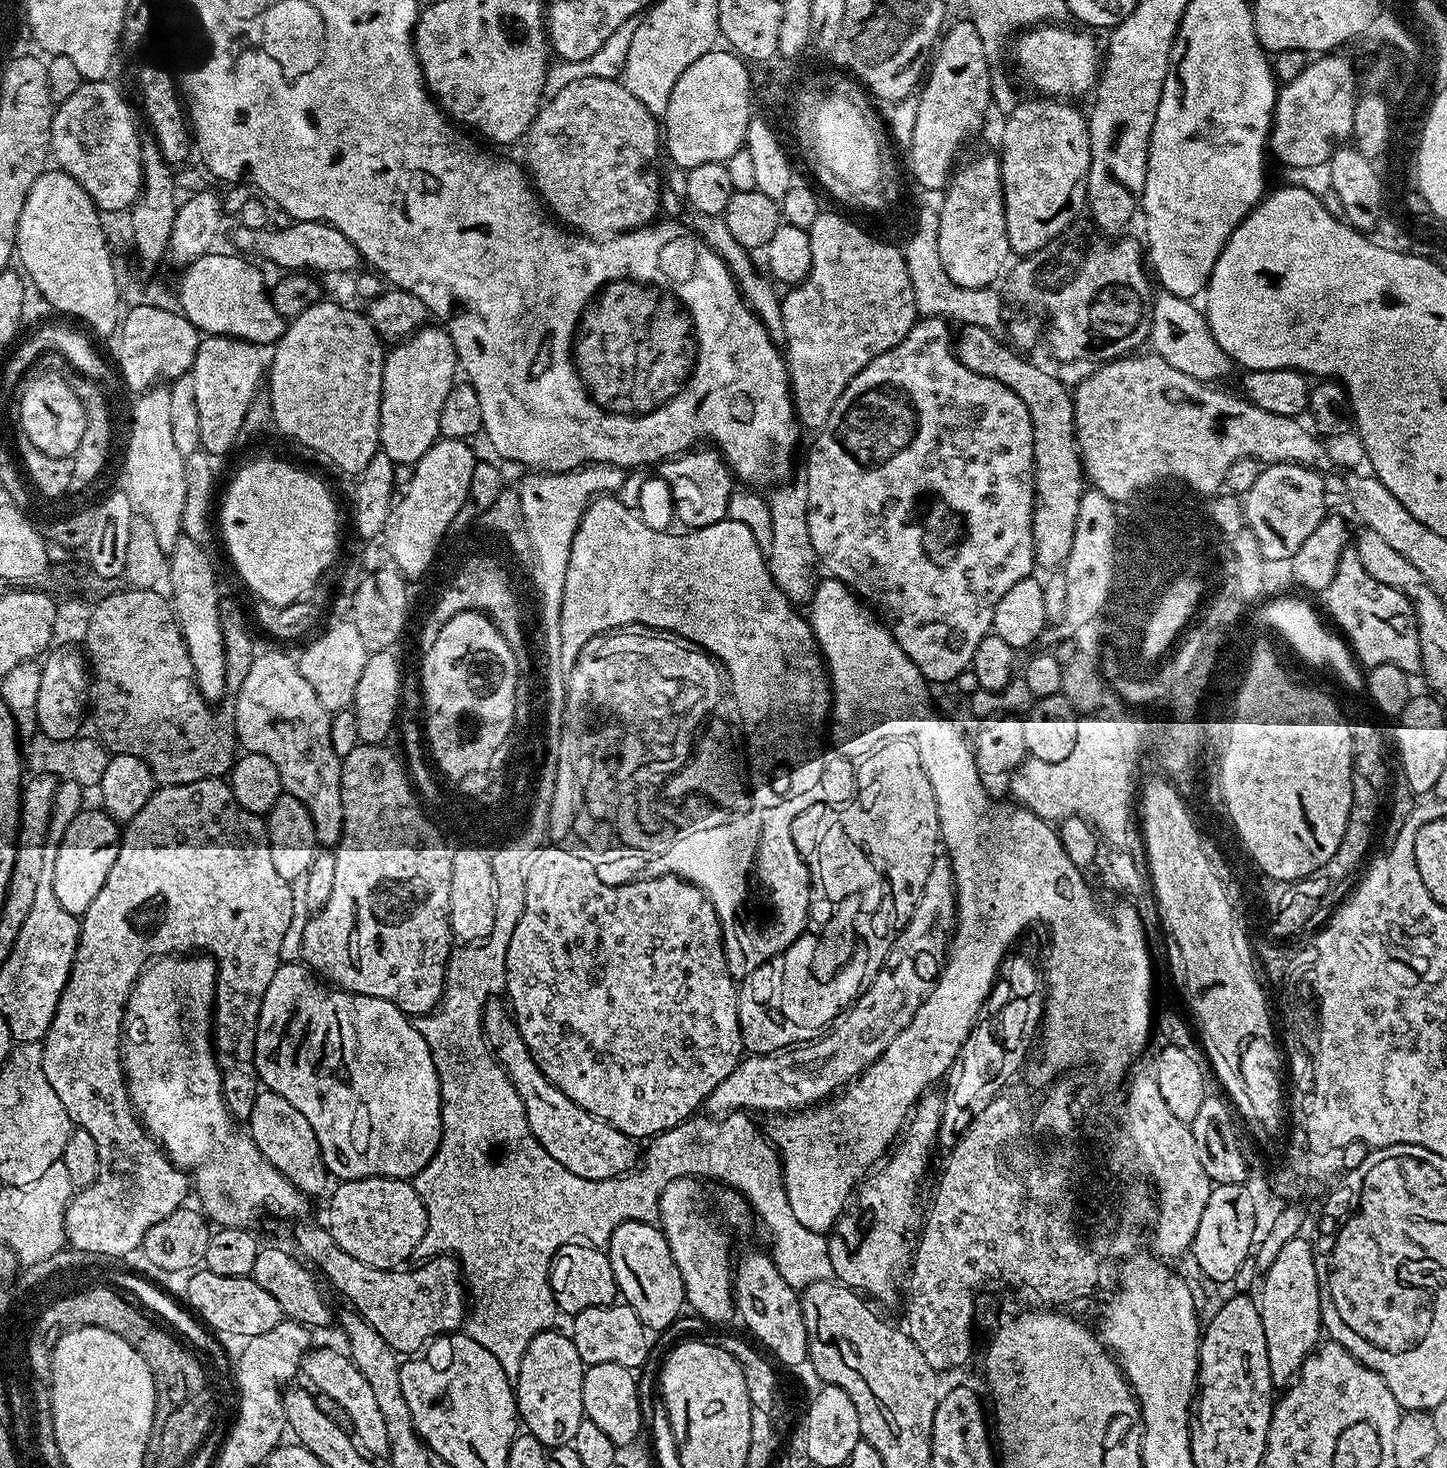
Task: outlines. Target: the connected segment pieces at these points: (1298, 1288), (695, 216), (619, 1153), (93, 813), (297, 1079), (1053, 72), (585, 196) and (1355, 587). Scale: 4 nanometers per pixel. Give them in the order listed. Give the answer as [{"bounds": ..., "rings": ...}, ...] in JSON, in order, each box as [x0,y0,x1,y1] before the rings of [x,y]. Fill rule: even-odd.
[{"bounds":[1258,1235,1322,1390],"rings":[[[1303,1235],[1295,1236],[1286,1242],[1286,1246],[1282,1246],[1282,1250],[1278,1250],[1278,1258],[1268,1264],[1259,1285],[1258,1307],[1262,1330],[1266,1330],[1266,1358],[1270,1358],[1272,1383],[1280,1390],[1287,1389],[1300,1375],[1300,1367],[1322,1340],[1316,1253],[1313,1245],[1309,1241],[1307,1244],[1304,1239]]]},{"bounds":[690,212,786,346],"rings":[[[692,212],[690,218],[692,218],[690,221],[692,231],[717,252],[732,277],[736,279],[736,287],[739,288],[744,303],[748,305],[749,313],[760,319],[762,326],[768,331],[768,336],[777,346],[783,345],[786,341],[786,328],[782,322],[782,308],[780,306],[782,296],[777,285],[763,271],[756,272],[756,264],[752,261],[753,253],[747,248],[738,246],[738,242],[730,235],[723,216]]]},{"bounds":[484,998,637,1180],"rings":[[[493,998],[484,1008],[484,1038],[492,1050],[492,1055],[504,1067],[510,1082],[518,1090],[518,1096],[522,1098],[522,1106],[526,1110],[526,1122],[530,1126],[534,1138],[538,1138],[538,1142],[546,1150],[546,1154],[550,1154],[550,1158],[554,1158],[554,1162],[562,1162],[562,1166],[566,1166],[566,1170],[570,1170],[570,1174],[578,1174],[578,1178],[587,1180],[609,1180],[615,1176],[622,1176],[625,1172],[633,1171],[637,1167],[637,1141],[633,1137],[622,1134],[622,1130],[610,1126],[610,1122],[582,1110],[582,1106],[578,1106],[578,1102],[566,1098],[566,1094],[562,1094],[562,1090],[558,1090],[558,1086],[554,1086],[550,1082],[550,1078],[546,1078],[542,1074],[542,1070],[534,1062],[522,1034],[516,1029],[515,1019],[503,999]]]},{"bounds":[54,807,121,918],"rings":[[[99,807],[81,810],[66,826],[66,834],[62,834],[62,842],[56,847],[54,858],[54,898],[66,910],[77,918],[94,902],[98,890],[102,890],[102,882],[106,882],[106,874],[110,874],[110,866],[114,866],[114,858],[118,858],[121,829],[117,821]]]},{"bounds":[256,963,442,1181],"rings":[[[281,963],[270,986],[266,986],[266,998],[262,998],[262,1010],[256,1027],[256,1074],[259,1083],[267,1091],[282,1094],[282,1098],[286,1098],[286,1102],[290,1102],[290,1106],[294,1106],[294,1110],[299,1110],[306,1118],[306,1122],[310,1122],[310,1126],[316,1132],[318,1146],[322,1150],[324,1164],[337,1181],[361,1180],[375,1176],[411,1181],[423,1170],[426,1162],[430,1162],[430,1158],[434,1158],[434,1154],[438,1150],[442,1130],[440,1083],[434,1066],[434,1058],[430,1054],[430,1046],[426,1046],[426,1038],[422,1038],[415,1023],[405,1016],[402,1010],[398,1010],[398,1006],[394,1006],[382,998],[358,996],[354,992],[337,990],[317,979],[303,963]]]},{"bounds":[1014,23,1102,98],"rings":[[[1045,23],[1043,26],[1030,27],[1023,31],[1014,42],[1016,46],[1016,68],[1020,76],[1032,88],[1037,88],[1037,93],[1048,98],[1076,98],[1083,92],[1091,93],[1098,79],[1102,67],[1102,52],[1096,49],[1096,40],[1091,31],[1075,32],[1072,28],[1062,27],[1059,23]]]},{"bounds":[526,78,662,238],"rings":[[[578,78],[578,82],[570,82],[570,86],[562,86],[562,90],[551,93],[550,99],[541,107],[540,113],[528,127],[526,145],[528,144],[527,171],[530,173],[531,183],[538,193],[539,199],[546,205],[547,211],[557,221],[563,222],[569,229],[593,238],[611,238],[622,232],[631,232],[634,228],[642,228],[657,219],[656,211],[660,208],[660,176],[652,163],[656,155],[662,152],[662,128],[657,117],[643,105],[627,89],[627,86],[616,78]]]},{"bounds":[1322,547,1421,674],"rings":[[[1355,547],[1342,550],[1338,570],[1334,570],[1334,578],[1322,593],[1322,600],[1332,615],[1331,623],[1342,633],[1352,655],[1365,669],[1393,664],[1409,674],[1421,671],[1420,627],[1416,624],[1416,612],[1411,600],[1401,589],[1399,592],[1392,582],[1370,578]]]}]

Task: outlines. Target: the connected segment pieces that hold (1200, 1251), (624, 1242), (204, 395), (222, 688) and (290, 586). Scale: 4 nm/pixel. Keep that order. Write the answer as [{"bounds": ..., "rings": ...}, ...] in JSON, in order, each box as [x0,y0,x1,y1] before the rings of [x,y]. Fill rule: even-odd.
[{"bounds":[1190,1184,1257,1285],"rings":[[[1244,1184],[1215,1185],[1202,1213],[1202,1222],[1198,1222],[1198,1234],[1192,1239],[1190,1256],[1196,1259],[1201,1274],[1209,1276],[1216,1284],[1227,1285],[1235,1278],[1238,1266],[1250,1259],[1257,1239],[1256,1204],[1246,1189]]]},{"bounds":[606,1220,686,1328],"rings":[[[647,1220],[622,1222],[622,1226],[618,1226],[608,1239],[606,1251],[623,1303],[629,1304],[638,1318],[642,1318],[645,1328],[670,1327],[679,1318],[680,1307],[683,1309],[686,1301],[682,1274],[659,1227]]]},{"bounds":[190,335,266,456],"rings":[[[205,335],[200,342],[190,375],[194,378],[194,398],[198,398],[200,446],[208,456],[224,456],[241,439],[246,406],[250,406],[262,384],[266,364],[260,361],[261,349],[232,336]]]},{"bounds":[166,535,228,702],"rings":[[[181,535],[166,560],[166,585],[172,591],[170,603],[188,650],[193,677],[202,698],[217,702],[228,690],[226,680],[226,650],[223,646],[222,627],[219,625],[219,602],[222,592],[216,589],[216,568],[204,553],[203,543]]]},{"bounds":[220,460,340,604],"rings":[[[252,460],[245,468],[240,468],[236,472],[236,477],[228,484],[228,493],[224,496],[224,505],[220,508],[220,528],[224,531],[224,544],[228,547],[228,556],[236,563],[236,568],[240,571],[242,579],[248,583],[248,588],[252,592],[260,595],[259,599],[265,604],[293,604],[296,600],[308,595],[313,588],[317,587],[320,575],[332,564],[332,559],[336,556],[336,535],[340,528],[336,525],[336,504],[332,501],[332,496],[328,493],[328,488],[316,476],[311,476],[308,472],[303,472],[300,468],[295,468],[292,464],[287,464],[284,460]]]}]

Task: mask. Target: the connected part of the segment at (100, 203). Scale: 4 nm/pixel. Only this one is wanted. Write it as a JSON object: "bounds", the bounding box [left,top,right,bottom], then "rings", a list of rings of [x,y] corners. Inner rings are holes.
{"bounds":[50,78,142,214],"rings":[[[108,78],[84,80],[70,98],[55,105],[50,130],[50,156],[60,163],[57,164],[59,171],[70,174],[70,178],[90,194],[101,213],[124,214],[140,196],[142,138],[136,134],[131,106],[110,81]]]}

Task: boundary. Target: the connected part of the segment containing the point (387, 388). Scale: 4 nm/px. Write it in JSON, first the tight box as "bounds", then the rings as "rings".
{"bounds":[380,326,458,466],"rings":[[[425,326],[419,328],[414,335],[393,343],[387,349],[382,370],[382,402],[380,403],[380,446],[397,466],[415,466],[430,450],[430,446],[441,439],[440,419],[442,418],[442,402],[446,402],[446,394],[450,394],[452,385],[458,380],[458,361],[454,342],[443,327]]]}

